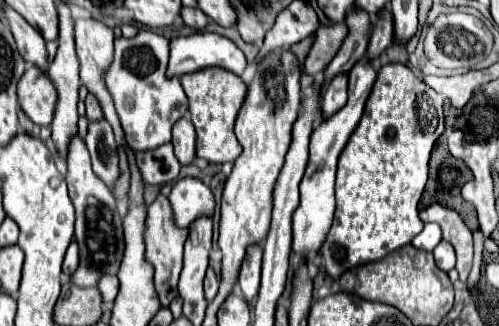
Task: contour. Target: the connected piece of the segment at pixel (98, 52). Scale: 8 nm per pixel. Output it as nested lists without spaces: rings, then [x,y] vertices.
[[[78,17],[76,23],[74,23],[74,31],[76,31],[76,55],[80,59],[80,79],[88,87],[88,91],[94,93],[100,99],[100,105],[104,107],[104,117],[110,121],[118,145],[122,145],[122,143],[126,143],[124,141],[124,131],[122,131],[118,115],[116,115],[116,111],[112,107],[112,97],[108,95],[106,85],[104,85],[104,71],[112,63],[112,53],[114,53],[114,47],[112,47],[114,33],[112,33],[112,29],[108,25],[104,25],[96,17]]]

